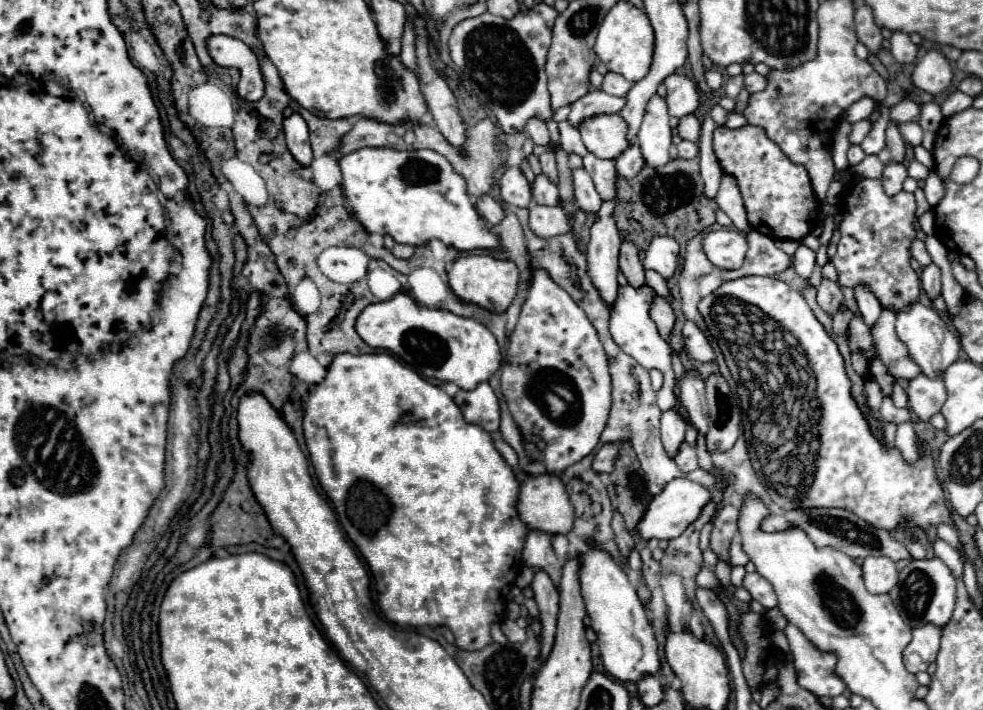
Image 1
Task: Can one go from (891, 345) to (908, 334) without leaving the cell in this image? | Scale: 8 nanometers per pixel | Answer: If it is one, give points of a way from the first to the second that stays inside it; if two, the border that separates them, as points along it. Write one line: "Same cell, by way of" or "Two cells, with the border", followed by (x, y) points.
Two cells, with the border (896, 313), (896, 335), (908, 348), (911, 358), (921, 367), (922, 373)

